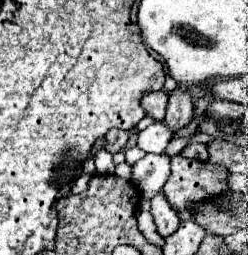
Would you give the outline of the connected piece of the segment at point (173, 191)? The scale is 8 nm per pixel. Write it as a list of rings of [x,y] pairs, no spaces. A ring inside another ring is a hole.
[[[173,156],[171,176],[163,186],[163,194],[181,218],[189,218],[195,204],[229,190],[227,178],[229,170],[225,166]]]

